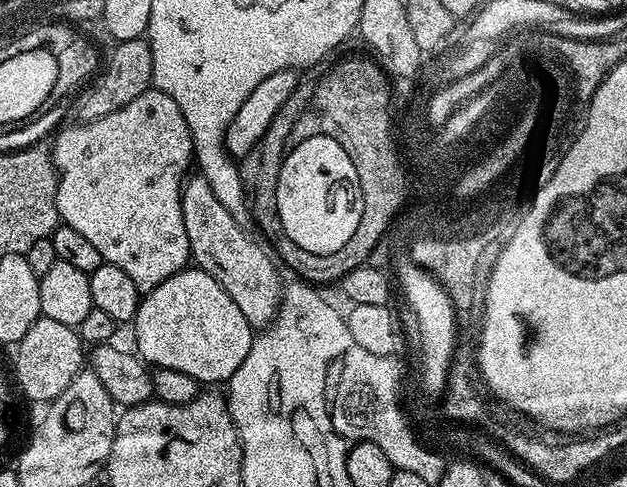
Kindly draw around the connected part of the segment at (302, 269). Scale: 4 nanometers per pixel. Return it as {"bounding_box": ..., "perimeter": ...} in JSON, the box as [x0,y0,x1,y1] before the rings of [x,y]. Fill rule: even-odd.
{"bounding_box":[250,190,379,286],"perimeter":[[[252,190],[250,193],[250,214],[251,216],[253,214],[255,224],[272,244],[275,257],[280,262],[282,260],[281,265],[292,270],[297,279],[313,286],[340,282],[352,269],[365,265],[371,259],[369,258],[371,254],[379,249],[379,246],[374,243],[374,238],[358,238],[358,242],[348,242],[339,251],[328,255],[305,251],[284,232],[283,221],[280,220],[279,209],[276,208],[276,196],[262,194],[262,190]]]}

